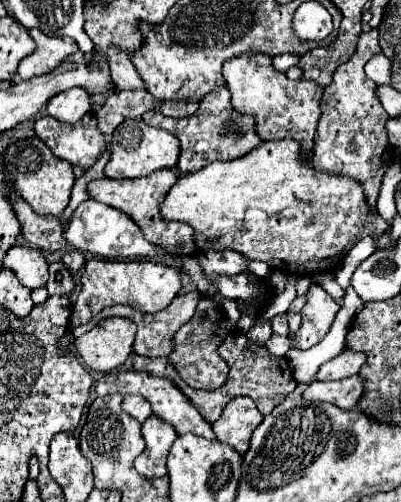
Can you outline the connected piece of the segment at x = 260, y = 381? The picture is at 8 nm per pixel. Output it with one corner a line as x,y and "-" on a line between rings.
231,332
223,344
219,346
221,350
221,358
229,364
229,376
225,380
225,384
221,388
215,388
213,392
209,390
193,390
189,386
183,386
183,380
177,376
177,372
173,370
171,362
167,358
143,358
143,356
137,356
135,358
135,368
137,370
143,370
147,374
153,374
153,376
165,376
169,380
173,380
177,384
177,388
193,402
193,406
201,412
201,416
213,424
219,416
221,416
221,410
225,408
225,404
235,398
235,396
251,396
257,404
257,408
261,410
263,416
271,414
271,410
281,402
285,400
287,394
291,394
297,386
297,382
293,380
291,376
291,368
289,368
289,362
287,358
279,358
279,356
273,356
269,354
269,350
265,346
259,346
255,342
251,342
245,332

